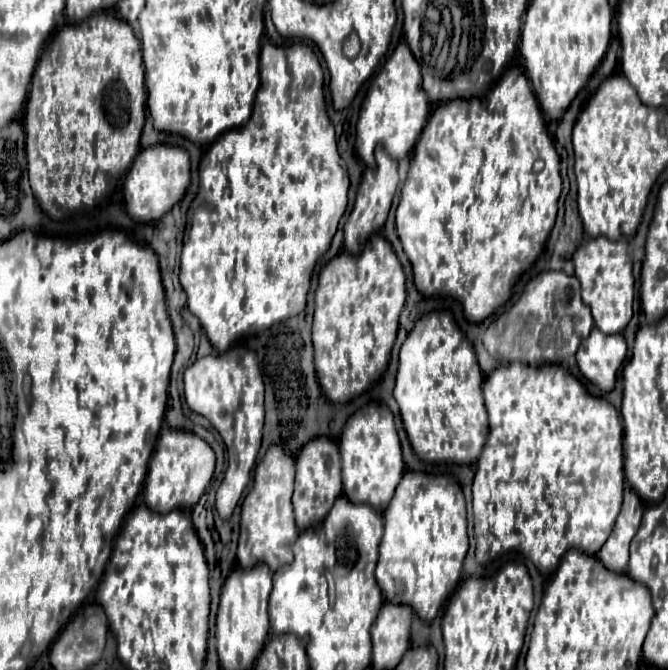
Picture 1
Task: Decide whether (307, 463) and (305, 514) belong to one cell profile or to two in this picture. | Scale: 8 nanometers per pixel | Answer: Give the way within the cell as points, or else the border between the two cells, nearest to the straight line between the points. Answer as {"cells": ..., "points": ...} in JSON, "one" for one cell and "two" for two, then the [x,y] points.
{"cells":"one","points":[[303,470],[300,511]]}

